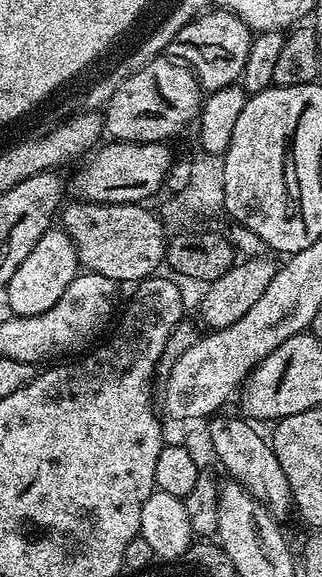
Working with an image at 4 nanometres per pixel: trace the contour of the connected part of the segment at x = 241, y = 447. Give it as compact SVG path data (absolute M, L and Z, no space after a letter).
M216 414L206 424L206 426L208 425L207 435L211 438L211 447L215 450L220 465L231 474L228 476L234 482L243 484L251 492L253 498L261 501L261 505L265 505L265 509L272 517L286 521L290 515L293 515L291 490L289 489L289 481L285 477L285 469L281 469L270 442L264 436L262 439L250 427L252 424L246 418L243 418L244 420L234 419L231 415L223 414Z

